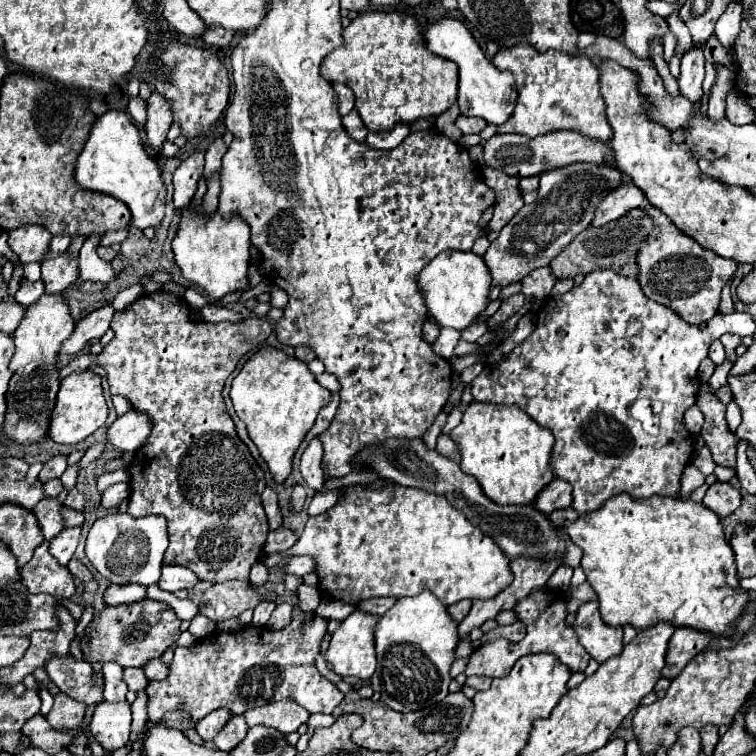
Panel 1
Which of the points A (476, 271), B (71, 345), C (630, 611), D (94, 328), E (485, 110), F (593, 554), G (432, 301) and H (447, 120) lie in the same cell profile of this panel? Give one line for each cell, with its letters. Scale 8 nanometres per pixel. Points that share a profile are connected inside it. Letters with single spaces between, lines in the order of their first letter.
A G
B D
C F
E
H

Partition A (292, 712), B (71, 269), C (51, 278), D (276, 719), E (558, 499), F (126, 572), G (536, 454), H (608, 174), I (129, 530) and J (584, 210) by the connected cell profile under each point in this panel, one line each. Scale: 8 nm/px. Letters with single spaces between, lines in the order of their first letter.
A D
B C
E
F I
G
H J

